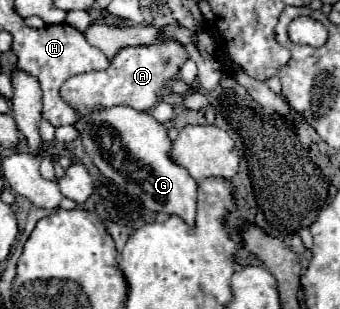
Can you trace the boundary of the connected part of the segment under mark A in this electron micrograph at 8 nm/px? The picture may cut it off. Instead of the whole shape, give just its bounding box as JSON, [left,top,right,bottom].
[61,40,187,116]

